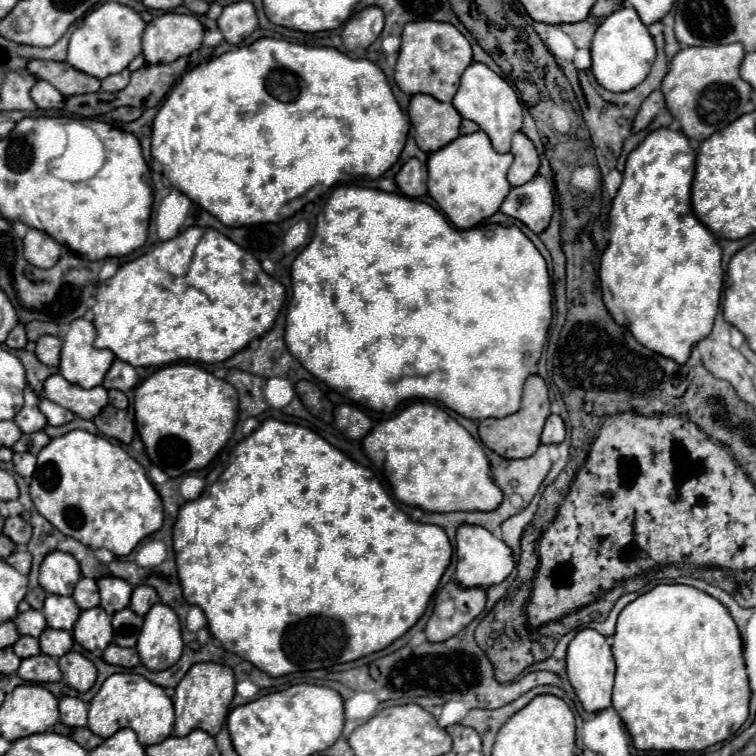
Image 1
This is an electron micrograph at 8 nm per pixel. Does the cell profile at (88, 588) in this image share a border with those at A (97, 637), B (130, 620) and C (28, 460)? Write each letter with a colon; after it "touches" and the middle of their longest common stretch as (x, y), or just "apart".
A: touches (89, 608)
B: apart
C: apart

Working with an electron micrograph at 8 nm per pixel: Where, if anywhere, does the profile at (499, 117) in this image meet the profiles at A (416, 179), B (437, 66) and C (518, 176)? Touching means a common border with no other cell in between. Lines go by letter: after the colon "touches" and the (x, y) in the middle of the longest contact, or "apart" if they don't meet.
A: apart
B: touches (459, 80)
C: touches (511, 140)

